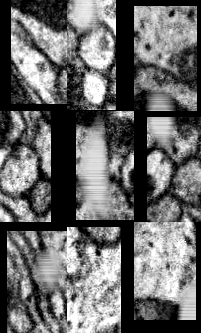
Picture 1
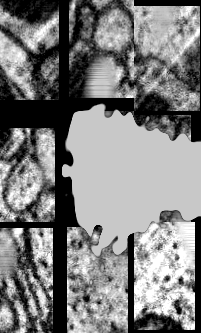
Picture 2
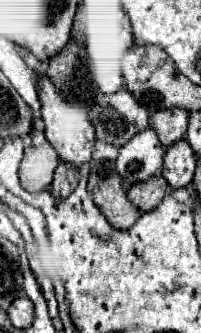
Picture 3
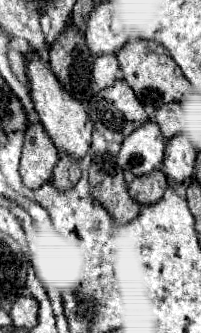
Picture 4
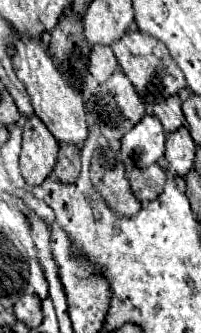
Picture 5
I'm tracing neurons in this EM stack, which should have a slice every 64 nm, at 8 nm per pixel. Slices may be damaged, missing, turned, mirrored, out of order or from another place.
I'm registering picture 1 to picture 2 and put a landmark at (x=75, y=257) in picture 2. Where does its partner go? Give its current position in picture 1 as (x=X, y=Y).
(x=68, y=258)

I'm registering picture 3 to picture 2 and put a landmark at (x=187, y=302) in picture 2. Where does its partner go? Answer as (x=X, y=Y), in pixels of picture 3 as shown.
(x=193, y=306)

